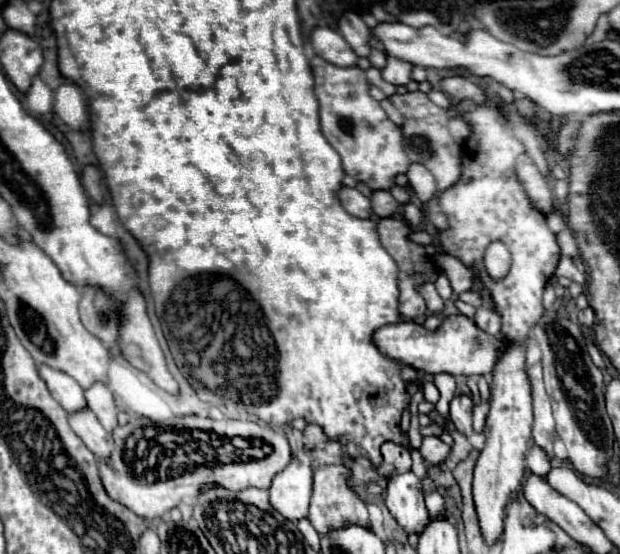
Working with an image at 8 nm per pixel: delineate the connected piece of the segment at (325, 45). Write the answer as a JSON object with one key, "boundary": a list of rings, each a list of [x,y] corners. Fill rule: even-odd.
{"boundary":[[[314,28],[310,42],[314,52],[334,66],[356,66],[358,62],[350,44],[332,28]]]}

